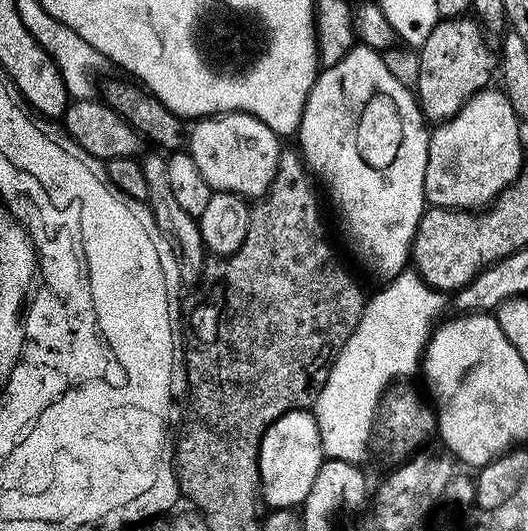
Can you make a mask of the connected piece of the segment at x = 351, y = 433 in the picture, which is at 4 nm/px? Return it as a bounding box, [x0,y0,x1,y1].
[314,268,445,464]

